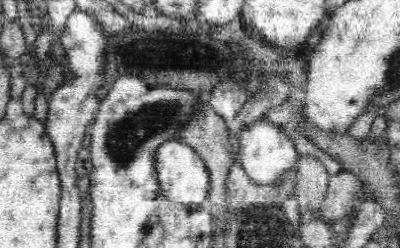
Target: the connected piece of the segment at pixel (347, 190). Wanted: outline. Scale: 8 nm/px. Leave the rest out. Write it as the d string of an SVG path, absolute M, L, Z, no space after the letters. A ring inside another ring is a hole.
M346 169L330 174L328 193L314 214L326 222L348 216L348 213L352 213L352 205L358 203L358 195L363 196L365 191L358 176Z

